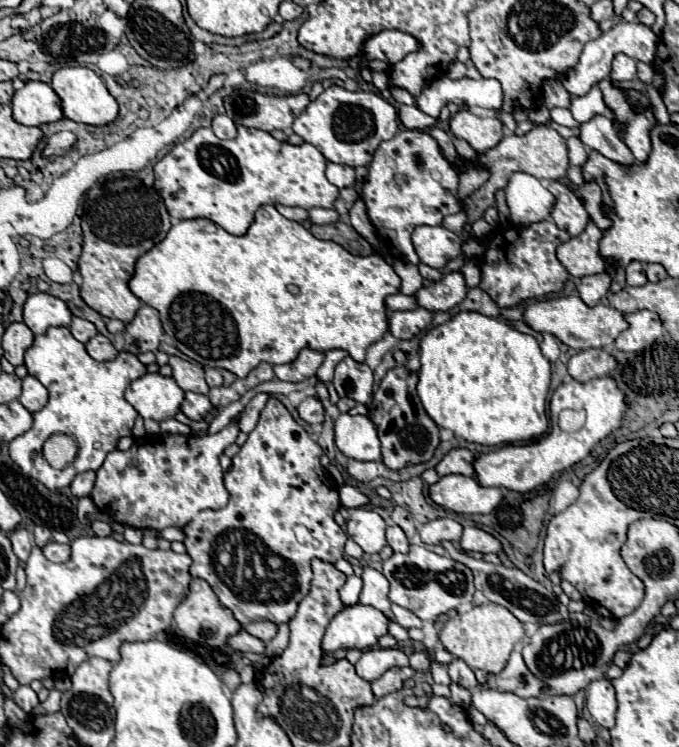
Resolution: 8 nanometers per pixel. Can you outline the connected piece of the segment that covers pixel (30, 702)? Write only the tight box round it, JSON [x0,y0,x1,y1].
[13,685,39,713]

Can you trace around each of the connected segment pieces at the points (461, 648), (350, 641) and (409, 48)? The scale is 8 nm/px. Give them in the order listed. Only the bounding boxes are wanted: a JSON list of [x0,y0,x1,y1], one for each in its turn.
[[439,603,523,673],[321,605,389,655],[361,31,421,65]]

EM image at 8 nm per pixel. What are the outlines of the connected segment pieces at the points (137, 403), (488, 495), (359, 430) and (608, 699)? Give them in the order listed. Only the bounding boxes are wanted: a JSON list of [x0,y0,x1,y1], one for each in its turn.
[[125,373,185,421],[429,475,503,515],[335,413,381,461],[585,679,617,729]]

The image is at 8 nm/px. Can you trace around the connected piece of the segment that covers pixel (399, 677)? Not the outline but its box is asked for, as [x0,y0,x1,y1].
[371,667,415,699]

